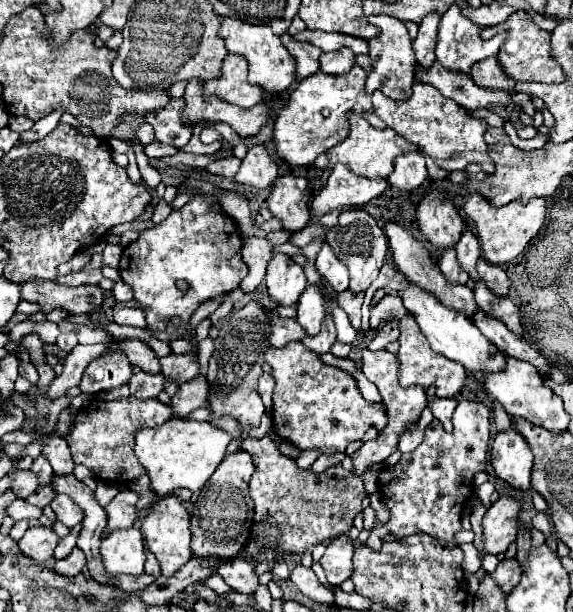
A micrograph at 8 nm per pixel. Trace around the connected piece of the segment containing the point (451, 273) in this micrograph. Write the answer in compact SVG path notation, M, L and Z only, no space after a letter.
M449 249L439 257L439 267L441 267L443 277L449 279L449 283L465 285L469 281L469 275L463 269L459 269L459 263L457 263L457 257L455 257L455 249Z

